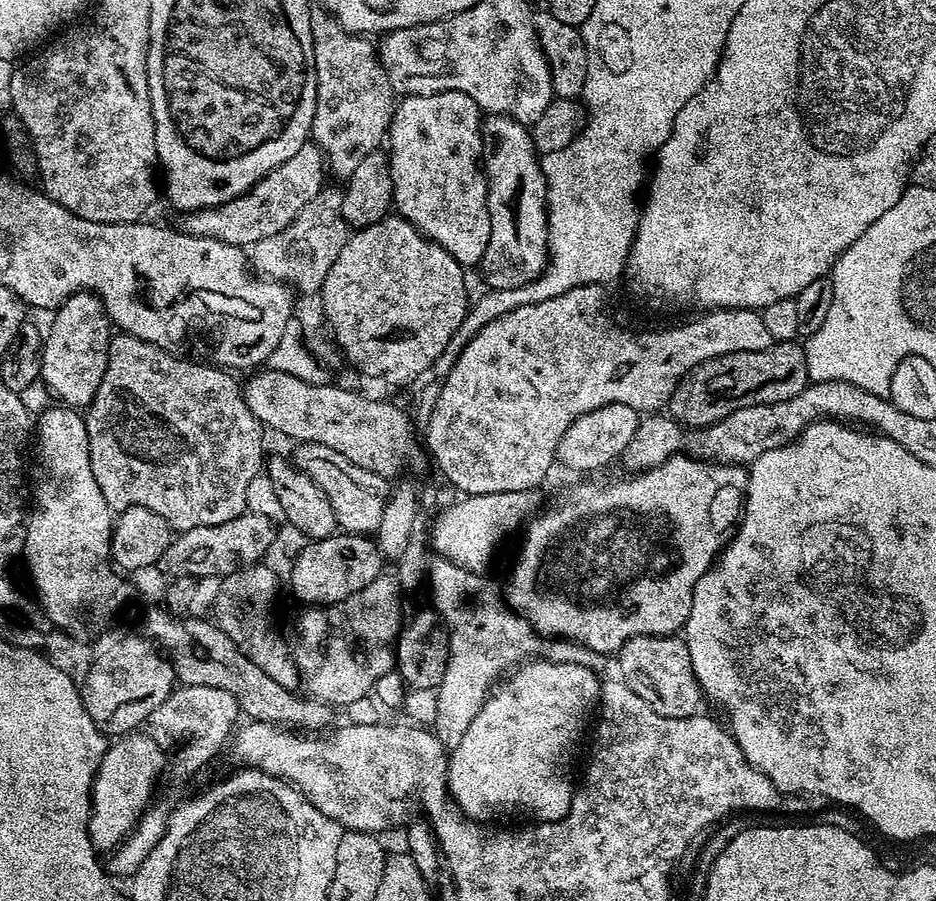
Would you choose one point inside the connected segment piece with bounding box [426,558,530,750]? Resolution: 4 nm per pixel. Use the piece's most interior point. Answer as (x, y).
(482, 629)

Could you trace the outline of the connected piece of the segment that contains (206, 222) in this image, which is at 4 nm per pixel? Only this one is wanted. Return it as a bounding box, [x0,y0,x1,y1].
[183,142,326,246]

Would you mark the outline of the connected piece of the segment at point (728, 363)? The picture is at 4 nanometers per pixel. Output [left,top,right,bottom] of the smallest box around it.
[666,340,810,430]

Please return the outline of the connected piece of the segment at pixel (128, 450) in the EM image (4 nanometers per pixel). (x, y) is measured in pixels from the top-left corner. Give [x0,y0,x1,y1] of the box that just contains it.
[84,334,266,533]

